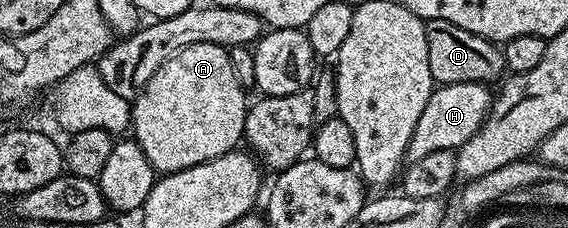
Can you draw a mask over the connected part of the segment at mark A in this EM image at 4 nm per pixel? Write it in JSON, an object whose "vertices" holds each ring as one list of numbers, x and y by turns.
{"vertices":[[208,43,189,45,169,57,169,61,165,61,165,65,161,65,161,69,149,77,149,85,145,85,143,92,131,103,130,130,154,171,171,175,236,150,243,139,245,117,249,110,249,98,243,92,243,87,237,73,233,73,231,52,226,47]]}

